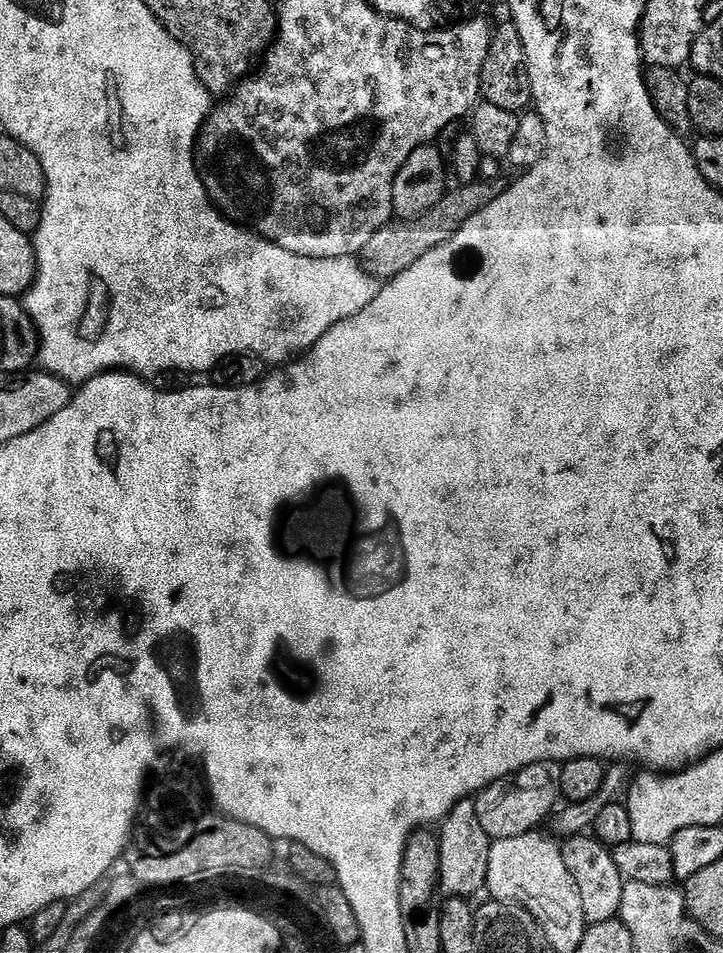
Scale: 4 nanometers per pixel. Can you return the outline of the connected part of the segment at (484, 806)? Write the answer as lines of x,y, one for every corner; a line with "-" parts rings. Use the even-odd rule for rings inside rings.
531,764
515,776
495,780
493,784
476,793
474,799
478,810
478,823
493,841
535,833
538,829
536,827
548,815
551,817
557,811
558,780
552,770
547,764

